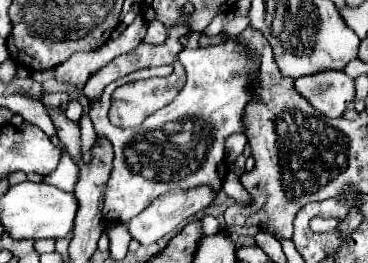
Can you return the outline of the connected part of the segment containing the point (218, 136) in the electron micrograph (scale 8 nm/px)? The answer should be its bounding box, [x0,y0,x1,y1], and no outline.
[90,38,260,224]

